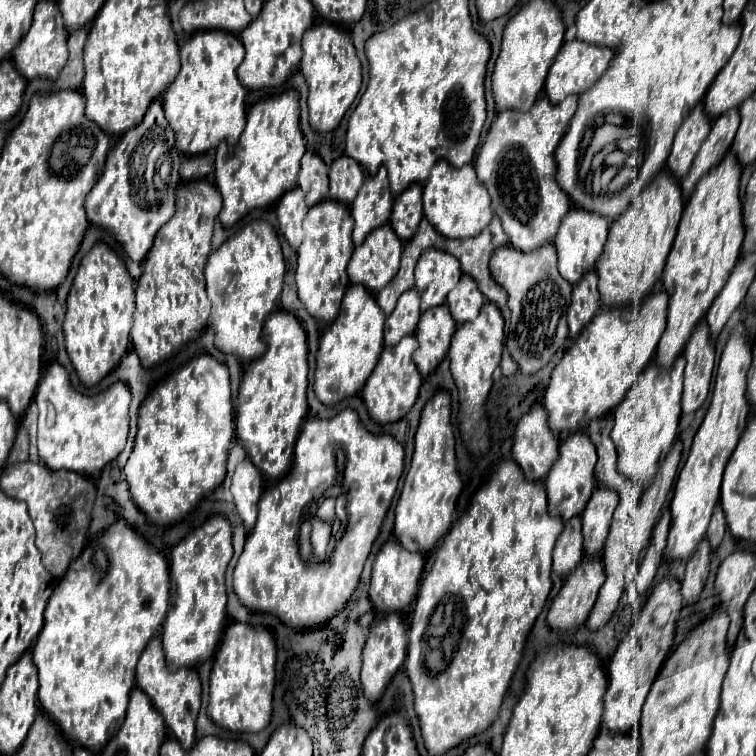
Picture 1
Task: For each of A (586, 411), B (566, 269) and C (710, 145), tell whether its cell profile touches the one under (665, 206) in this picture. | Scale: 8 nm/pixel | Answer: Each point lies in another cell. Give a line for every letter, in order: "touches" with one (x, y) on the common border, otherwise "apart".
A: touches (647, 294)
B: touches (603, 246)
C: touches (681, 191)

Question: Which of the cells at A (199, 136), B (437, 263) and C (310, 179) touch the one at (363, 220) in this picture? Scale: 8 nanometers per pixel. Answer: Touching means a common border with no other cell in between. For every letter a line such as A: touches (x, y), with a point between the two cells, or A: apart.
A: apart
B: apart
C: apart

